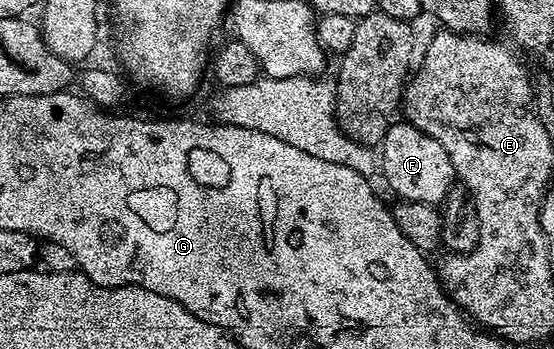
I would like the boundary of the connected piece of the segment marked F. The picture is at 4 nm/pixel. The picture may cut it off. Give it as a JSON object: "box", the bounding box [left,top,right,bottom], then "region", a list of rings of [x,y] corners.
{"box":[381,123,457,205],"region":[[[394,123],[389,133],[385,133],[381,150],[381,175],[383,171],[384,181],[399,194],[400,200],[439,205],[457,181],[451,155],[445,153],[441,141],[433,141],[429,133],[421,133],[421,129],[411,123]]]}

